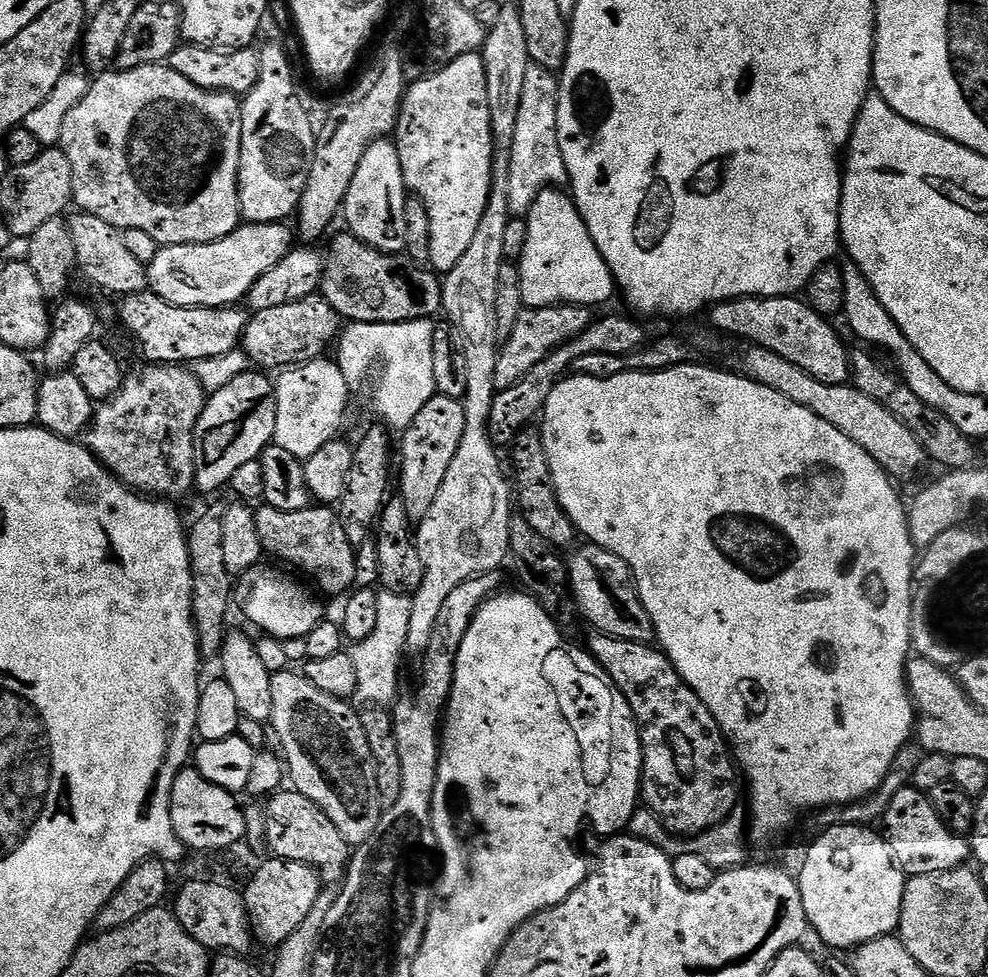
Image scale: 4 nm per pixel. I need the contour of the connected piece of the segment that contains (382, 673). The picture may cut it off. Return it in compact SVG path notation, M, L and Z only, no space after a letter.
M381 591L377 598L378 620L374 625L368 638L353 643L350 654L354 658L354 667L358 673L358 690L355 699L361 700L361 705L388 708L395 705L401 695L400 689L400 659L406 656L408 646L408 635L410 634L410 606L412 605L411 595L402 592Z

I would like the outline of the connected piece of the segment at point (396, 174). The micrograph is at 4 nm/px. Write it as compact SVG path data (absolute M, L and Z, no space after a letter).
M388 138L374 140L362 154L362 162L358 162L358 174L354 174L344 199L342 220L348 223L347 231L370 247L389 254L403 253L406 229L403 211L408 197L395 143Z

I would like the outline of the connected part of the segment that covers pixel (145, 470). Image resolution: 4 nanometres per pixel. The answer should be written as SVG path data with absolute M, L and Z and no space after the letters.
M148 366L145 372L140 372L137 376L129 375L125 379L124 385L115 392L110 399L103 401L95 409L92 422L88 425L82 436L82 443L88 451L93 452L97 460L117 478L131 488L133 492L141 493L149 498L167 498L169 501L179 501L179 496L184 496L188 491L193 491L196 483L196 429L201 423L204 415L204 402L206 393L204 385L197 378L195 371L184 366Z

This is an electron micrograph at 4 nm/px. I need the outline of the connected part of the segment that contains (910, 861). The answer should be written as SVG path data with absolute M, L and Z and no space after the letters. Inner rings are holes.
M905 786L893 796L882 817L888 849L909 877L934 874L961 867L969 859L970 844L965 837L954 834L940 821L927 795L917 788ZM888 831L888 832L887 832Z

